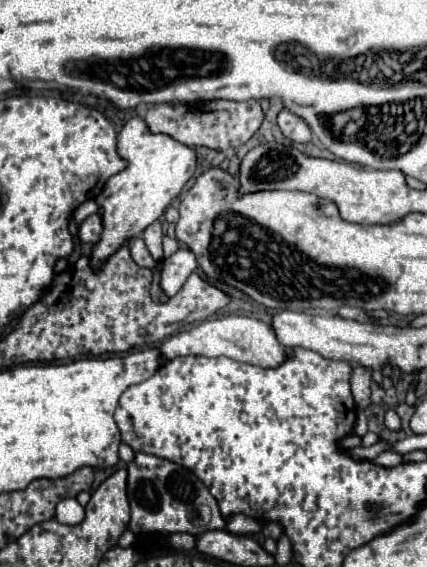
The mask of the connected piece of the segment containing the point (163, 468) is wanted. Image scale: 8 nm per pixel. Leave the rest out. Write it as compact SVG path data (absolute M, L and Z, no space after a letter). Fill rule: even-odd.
M137 453L135 459L127 465L127 471L129 471L127 495L129 495L129 503L131 503L129 529L135 535L143 535L143 533L201 535L205 531L225 529L225 517L221 517L215 497L209 493L205 483L201 479L197 479L185 467L181 467L173 461L149 455L149 453ZM201 505L207 505L211 509L211 519L205 525L199 525L201 523L201 519L199 519Z

